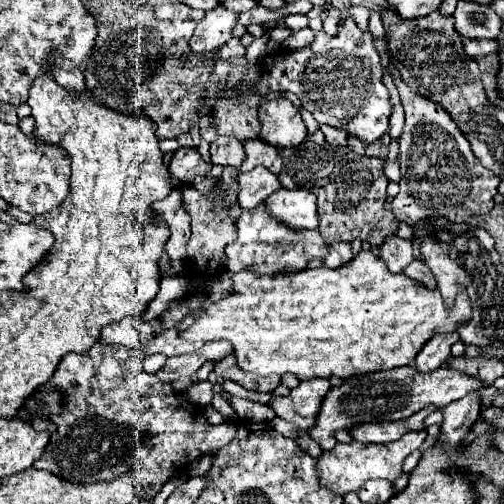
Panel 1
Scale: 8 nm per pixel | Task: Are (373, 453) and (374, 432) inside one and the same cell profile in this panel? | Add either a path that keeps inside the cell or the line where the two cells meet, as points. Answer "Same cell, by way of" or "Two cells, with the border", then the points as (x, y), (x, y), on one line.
Two cells, with the border (352, 440), (360, 441), (364, 444), (392, 443), (393, 441), (398, 441), (403, 435), (405, 435), (405, 433), (425, 429)

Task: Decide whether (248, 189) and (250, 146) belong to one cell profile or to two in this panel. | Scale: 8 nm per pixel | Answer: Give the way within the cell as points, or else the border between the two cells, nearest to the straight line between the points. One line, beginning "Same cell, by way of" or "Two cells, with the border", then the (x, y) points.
Two cells, with the border (240, 172), (249, 172), (252, 171), (255, 167), (263, 166), (266, 167), (266, 170), (270, 171), (270, 174), (275, 174), (277, 176)

